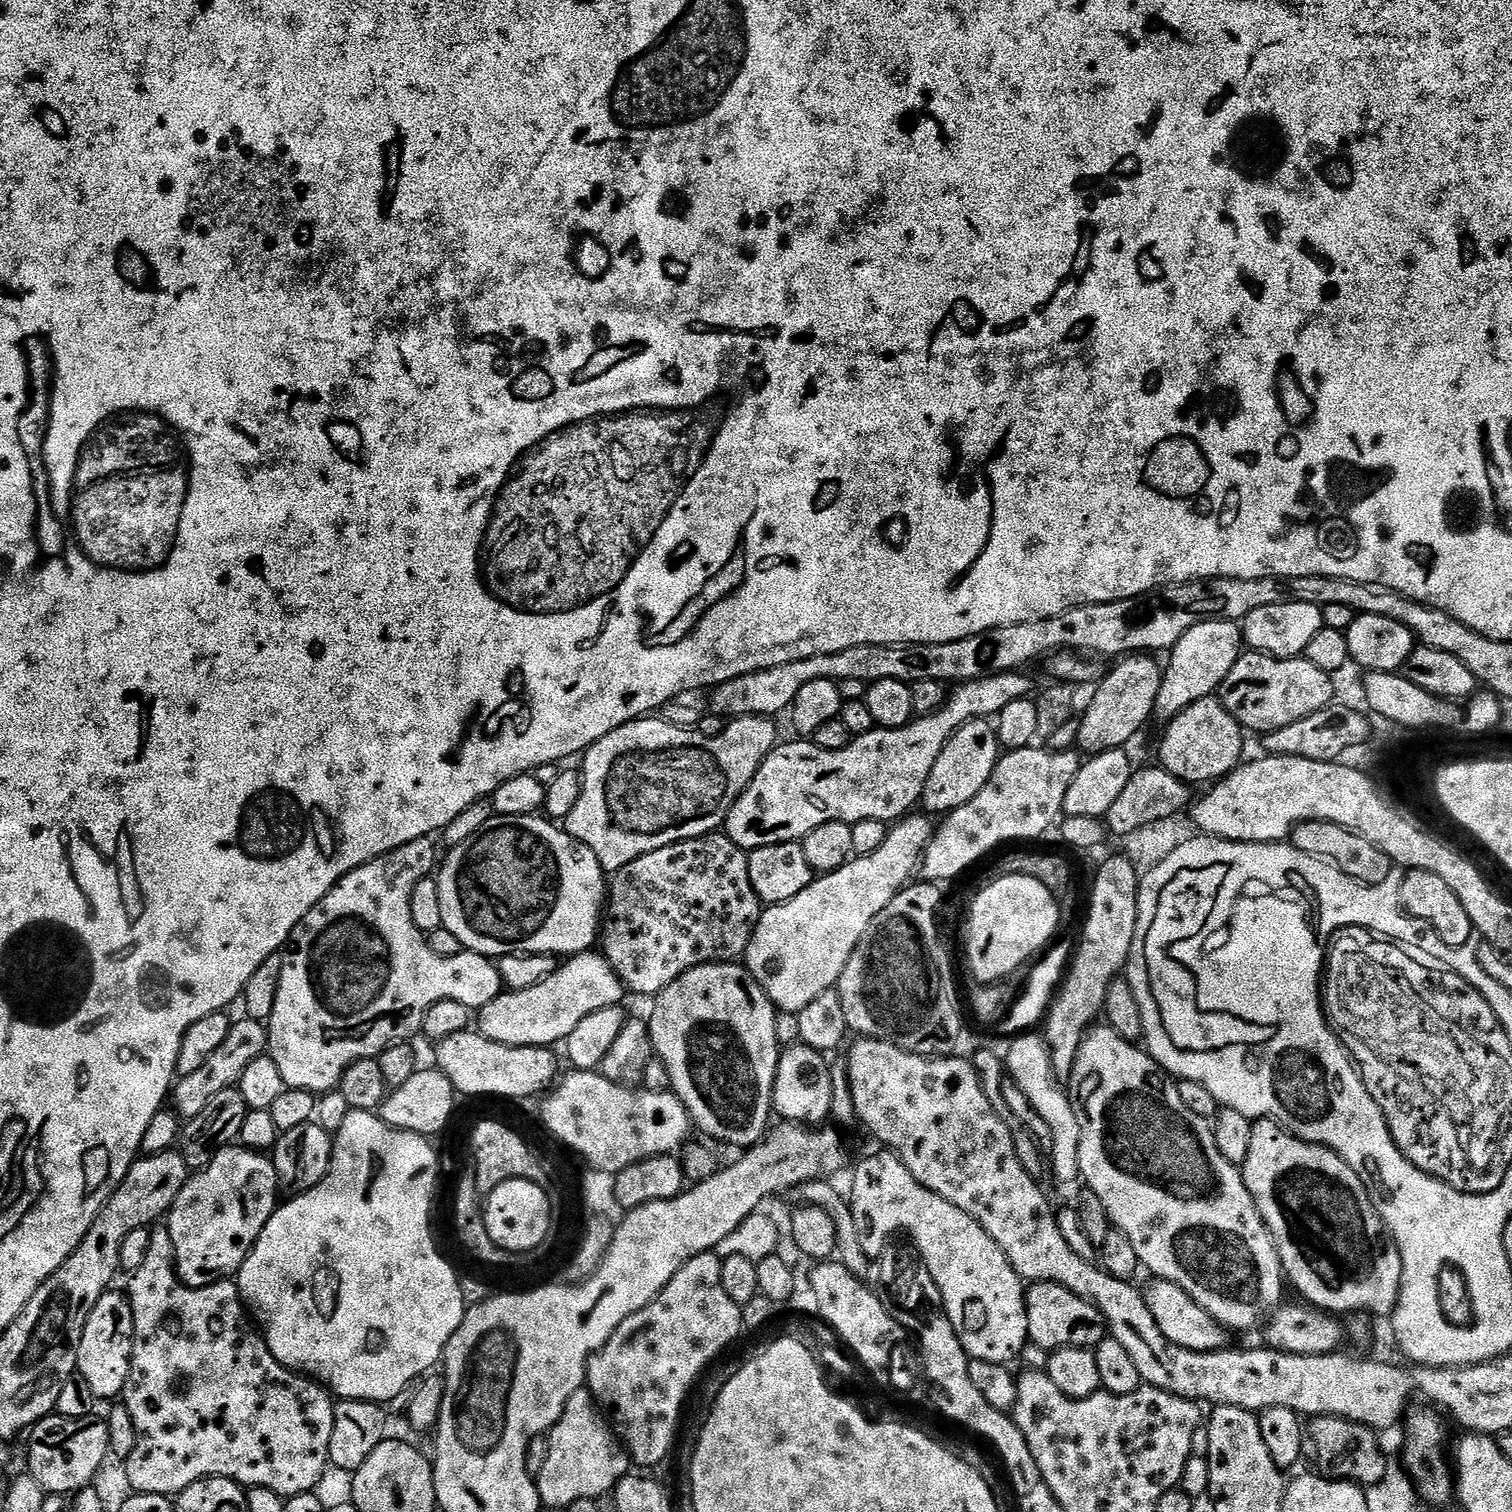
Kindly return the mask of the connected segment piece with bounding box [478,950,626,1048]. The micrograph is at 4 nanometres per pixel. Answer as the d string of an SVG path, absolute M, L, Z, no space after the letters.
M596 950L580 952L565 959L556 972L546 978L546 982L530 986L530 990L501 991L494 1002L479 1009L478 1031L494 1042L515 1048L556 1046L568 1039L570 1030L574 1030L574 1026L578 1026L586 1014L617 1007L623 996L626 996L624 984L604 961L603 955Z

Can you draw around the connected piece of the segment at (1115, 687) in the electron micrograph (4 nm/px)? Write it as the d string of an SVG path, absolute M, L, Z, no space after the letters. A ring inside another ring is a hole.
M1129 654L1119 661L1112 673L1095 685L1092 705L1085 710L1080 721L1078 748L1081 753L1095 754L1123 748L1134 734L1145 731L1148 719L1153 719L1158 690L1164 681L1164 668L1155 655Z

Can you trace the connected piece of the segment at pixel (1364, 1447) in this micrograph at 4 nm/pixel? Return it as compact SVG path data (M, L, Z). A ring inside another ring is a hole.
M1317 1416L1307 1425L1306 1436L1316 1447L1316 1464L1319 1475L1329 1480L1348 1481L1359 1486L1369 1486L1384 1480L1389 1466L1389 1457L1384 1457L1377 1429L1367 1428L1346 1418Z

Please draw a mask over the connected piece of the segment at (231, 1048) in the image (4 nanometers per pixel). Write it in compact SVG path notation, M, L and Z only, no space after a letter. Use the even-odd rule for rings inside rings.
M240 1018L233 1023L230 1034L226 1034L226 1042L214 1050L213 1056L202 1066L202 1070L194 1070L194 1074L181 1076L175 1081L170 1093L171 1103L177 1116L185 1121L193 1120L198 1114L202 1114L204 1107L210 1103L210 1098L222 1094L222 1090L235 1088L240 1083L242 1074L254 1058L265 1055L268 1050L268 1029L259 1020Z

